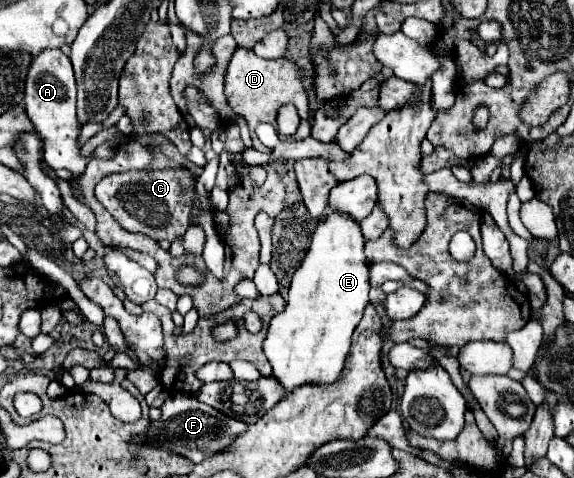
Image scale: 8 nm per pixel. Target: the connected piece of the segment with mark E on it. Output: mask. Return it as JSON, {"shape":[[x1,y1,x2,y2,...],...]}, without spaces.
{"shape":[[329,212,325,222,319,222,315,228,307,256,293,274,287,306,271,318,263,342,265,356,273,366,273,376,283,386,285,396,303,384,315,384,321,388,329,386,341,376,343,362,351,346,351,334,363,316,365,304,369,304,369,264,363,254,363,240,365,238,357,222,337,212]]}

